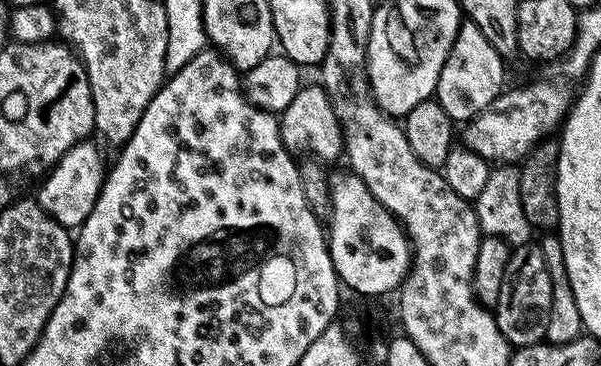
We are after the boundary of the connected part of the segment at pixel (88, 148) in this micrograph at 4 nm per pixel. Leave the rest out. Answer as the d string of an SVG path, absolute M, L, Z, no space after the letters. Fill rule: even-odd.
M85 140L70 148L57 160L56 165L47 171L48 179L40 186L40 191L34 194L40 207L44 209L58 224L69 228L78 228L90 216L94 204L104 186L106 177L106 162L100 155L98 147L92 140Z

